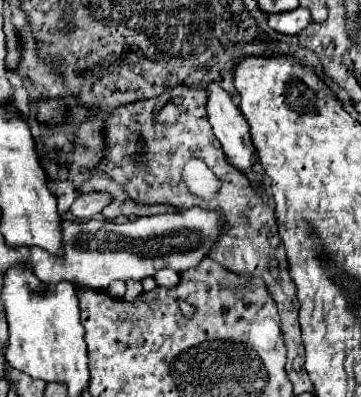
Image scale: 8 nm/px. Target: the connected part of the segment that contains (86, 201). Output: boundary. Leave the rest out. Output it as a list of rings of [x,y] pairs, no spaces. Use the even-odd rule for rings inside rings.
[[[85,194],[73,202],[71,214],[73,214],[73,218],[89,220],[91,216],[99,214],[109,202],[111,202],[111,196],[107,196],[107,194]]]

